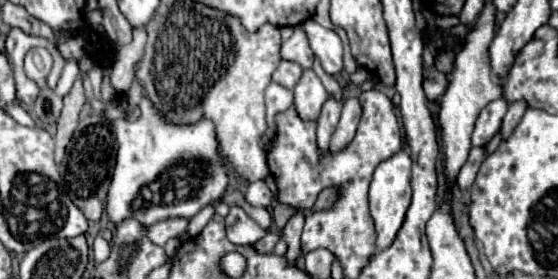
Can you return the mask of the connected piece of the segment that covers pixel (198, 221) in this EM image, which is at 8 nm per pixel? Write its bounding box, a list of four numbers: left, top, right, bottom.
[186,206,214,236]

